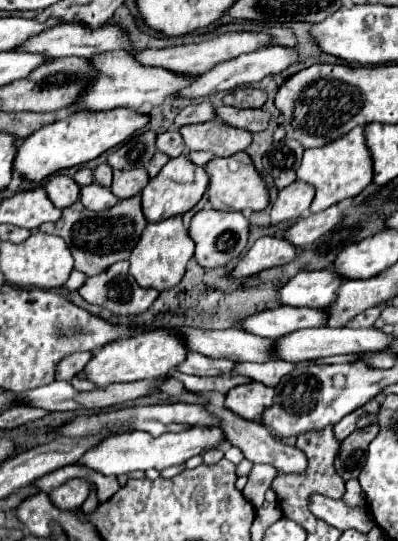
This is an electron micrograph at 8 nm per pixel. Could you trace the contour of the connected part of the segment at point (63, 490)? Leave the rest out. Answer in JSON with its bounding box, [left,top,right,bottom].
[51,478,93,510]

